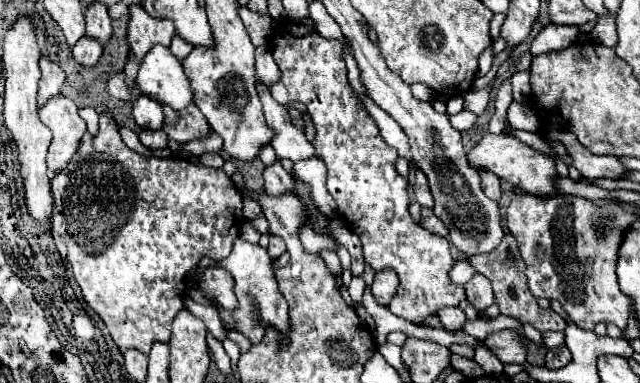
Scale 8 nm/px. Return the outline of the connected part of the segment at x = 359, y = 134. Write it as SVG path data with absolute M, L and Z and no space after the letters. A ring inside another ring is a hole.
M290 18L280 20L270 42L270 46L274 46L272 56L280 68L280 80L270 84L270 92L278 104L306 104L316 128L312 140L316 158L328 168L326 184L338 214L344 216L350 222L348 226L360 236L366 264L376 272L390 268L400 278L398 292L388 304L388 310L422 326L424 318L436 316L442 308L460 306L466 298L464 286L450 280L454 264L450 244L446 238L432 236L412 220L408 210L408 180L394 168L398 152L384 142L378 124L352 92L346 76L346 62L342 58L342 44L326 40L316 32L294 36L288 32L290 26Z

